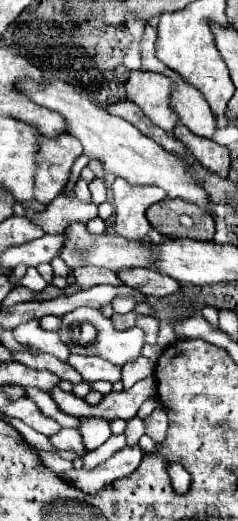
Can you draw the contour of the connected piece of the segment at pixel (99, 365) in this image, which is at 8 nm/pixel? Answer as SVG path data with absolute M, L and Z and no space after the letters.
M71 354L67 364L73 366L85 382L95 382L97 378L109 378L107 382L117 382L121 378L121 368L99 358L99 356L77 356Z

